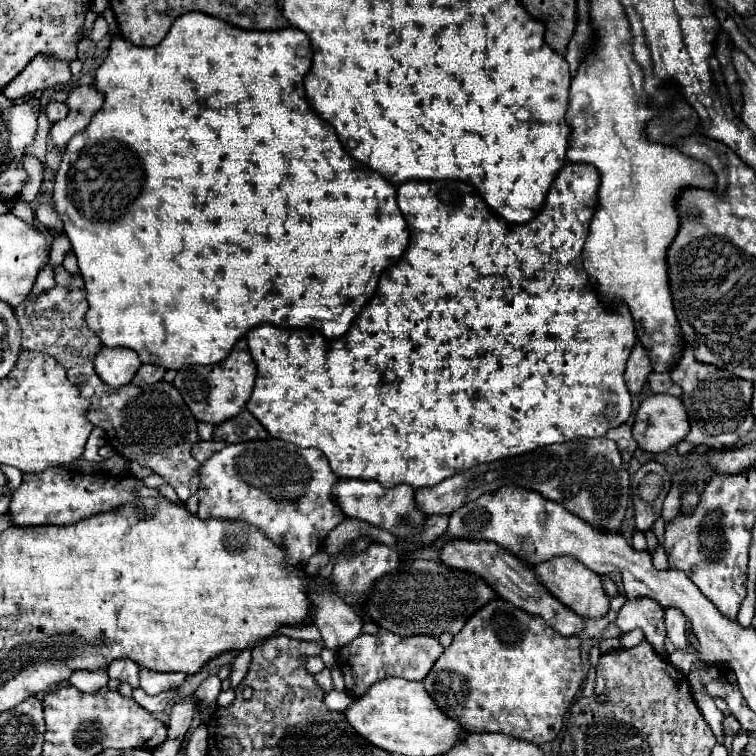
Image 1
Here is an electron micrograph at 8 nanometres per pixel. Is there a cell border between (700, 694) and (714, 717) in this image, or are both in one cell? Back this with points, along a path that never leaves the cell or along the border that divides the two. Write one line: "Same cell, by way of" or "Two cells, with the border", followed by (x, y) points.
Same cell, by way of (707, 706)

